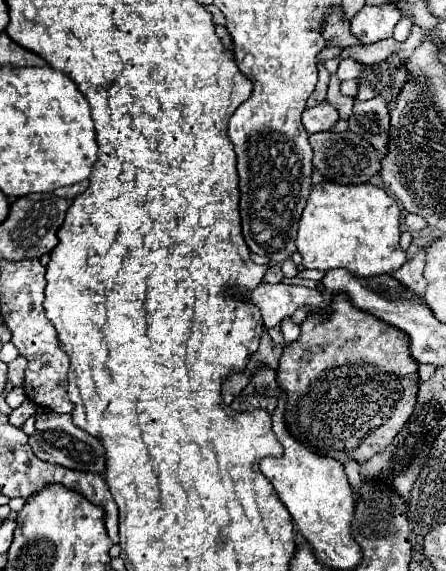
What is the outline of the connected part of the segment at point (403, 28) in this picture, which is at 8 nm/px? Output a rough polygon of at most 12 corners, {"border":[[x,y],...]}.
{"border":[[402,17],[396,29],[394,39],[404,43],[410,35],[412,21]]}

